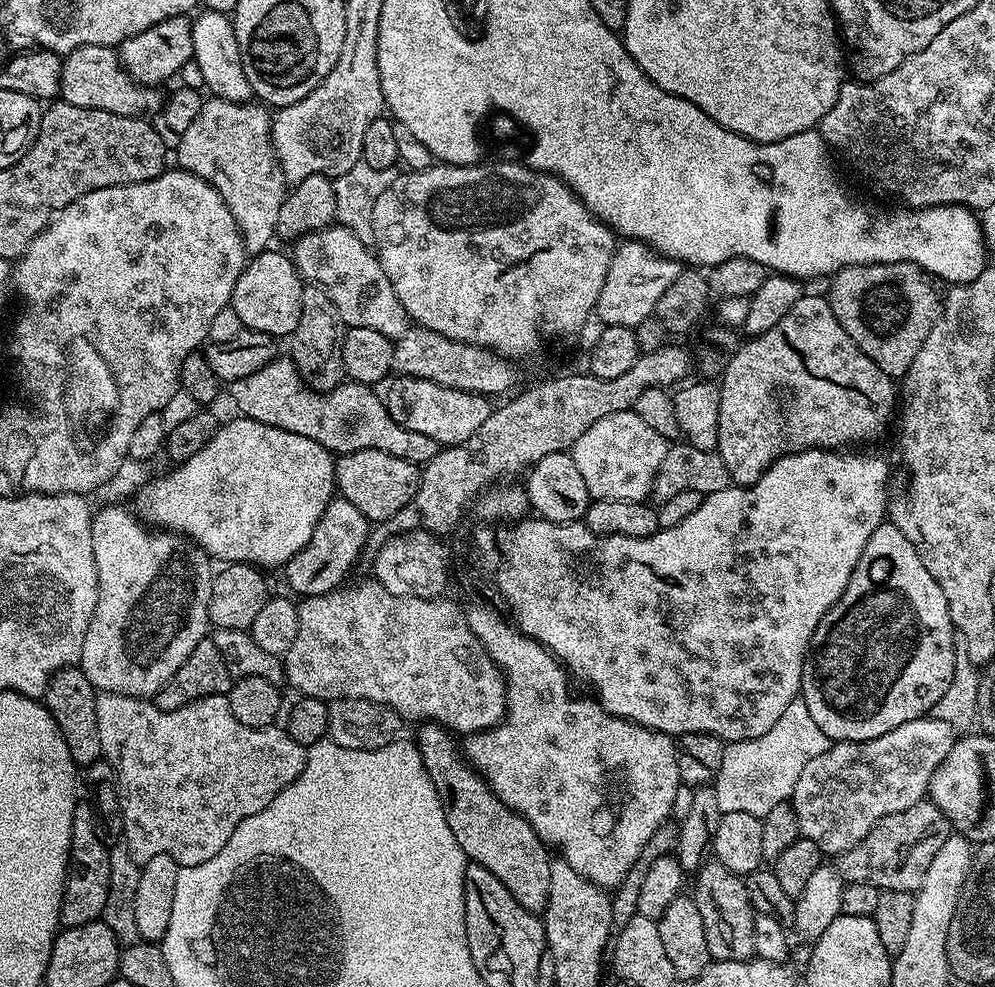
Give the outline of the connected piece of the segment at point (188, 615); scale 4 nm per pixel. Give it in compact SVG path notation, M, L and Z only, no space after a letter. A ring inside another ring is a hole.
M112 504L109 508L102 509L100 513L97 511L92 518L92 545L94 546L94 562L98 570L98 602L94 606L90 626L86 630L86 638L82 642L82 654L78 667L84 671L86 678L90 678L92 687L100 692L113 692L123 696L139 696L141 698L155 697L156 691L171 678L174 670L178 670L178 666L182 666L182 662L186 662L190 650L194 650L194 646L198 646L198 642L205 639L210 632L208 603L210 602L210 590L214 575L213 561L208 553L203 552L187 536L167 530L157 531L155 533L157 536L152 536L152 532L153 529L143 523L131 507L123 508L120 504Z

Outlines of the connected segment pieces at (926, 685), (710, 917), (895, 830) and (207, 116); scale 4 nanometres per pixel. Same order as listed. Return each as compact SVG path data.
M890 522L882 523L874 534L870 534L870 542L866 542L866 550L862 550L862 558L858 558L858 566L854 566L854 574L850 574L850 582L846 590L842 590L842 598L830 606L830 610L818 622L818 626L812 635L812 641L808 647L808 657L804 659L802 670L802 682L800 683L800 696L806 702L810 710L810 718L818 725L818 730L828 736L829 741L843 742L846 740L869 740L878 738L898 726L902 726L911 720L921 719L925 714L931 713L932 707L946 694L946 686L950 686L950 678L954 678L954 662L956 661L956 650L958 647L958 636L952 626L950 610L946 606L946 594L942 594L942 586L934 582L930 570L922 566L922 558L914 546Z
M714 858L703 861L696 877L694 899L702 914L702 926L706 926L706 946L708 955L717 960L750 960L756 956L754 950L754 922L758 915L750 902L744 880L735 876L722 862Z
M921 802L882 818L872 827L870 834L862 838L856 846L835 857L834 867L845 882L870 882L870 886L893 892L902 890L915 894L926 882L926 870L934 862L934 854L942 847L942 842L950 834L946 814L931 802Z
M215 98L205 99L202 110L198 114L198 118L194 118L194 122L190 122L190 126L186 126L186 130L179 133L176 144L176 160L181 169L190 174L194 174L198 178L202 178L206 182L210 182L210 186L214 186L214 190L218 190L218 194L222 194L222 198L226 202L226 206L230 210L230 214L234 214L234 222L240 230L240 237L244 240L245 253L255 254L257 252L269 251L271 240L276 236L276 227L278 226L278 210L282 206L286 195L286 181L284 171L280 169L279 162L276 161L276 151L272 149L272 116L267 107L261 106L256 102L226 102Z

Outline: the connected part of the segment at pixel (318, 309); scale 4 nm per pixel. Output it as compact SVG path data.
M315 286L305 287L302 294L302 318L290 337L290 355L296 364L304 383L315 392L329 392L345 383L344 363L342 362L342 342L346 326L340 321L334 302Z

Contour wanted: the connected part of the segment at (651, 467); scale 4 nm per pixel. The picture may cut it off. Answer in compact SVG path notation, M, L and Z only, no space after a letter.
M634 410L619 412L618 414L606 414L606 418L598 418L578 442L570 449L574 458L574 466L578 466L582 478L586 481L586 490L592 500L643 500L647 501L650 496L652 479L656 477L658 466L662 466L662 458L667 454L670 447L669 441L665 440L658 430L646 426L642 418Z

